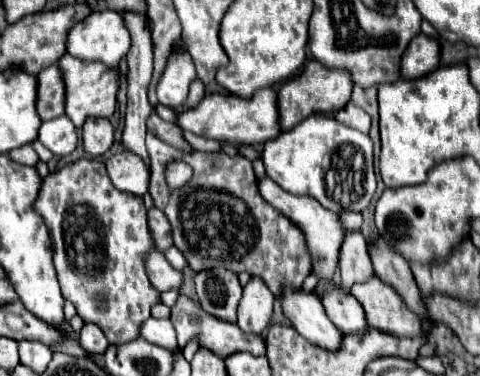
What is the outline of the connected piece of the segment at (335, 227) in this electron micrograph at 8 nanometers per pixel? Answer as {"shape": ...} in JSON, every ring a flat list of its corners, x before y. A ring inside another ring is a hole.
{"shape":[[262,176,258,178,258,192,262,194,262,198,266,202,270,202,276,210,280,210,282,214,286,214,286,218,294,220,298,224,298,228,306,234,306,244,310,246,312,252,312,260,314,260,314,274,320,276,322,282,330,282,336,266,338,266,338,248,342,246,342,238,346,234,346,230,342,228,340,220,336,214,330,214,330,210,326,210,322,204,318,204,314,198,310,196,294,196,286,190,282,190,272,178]]}

